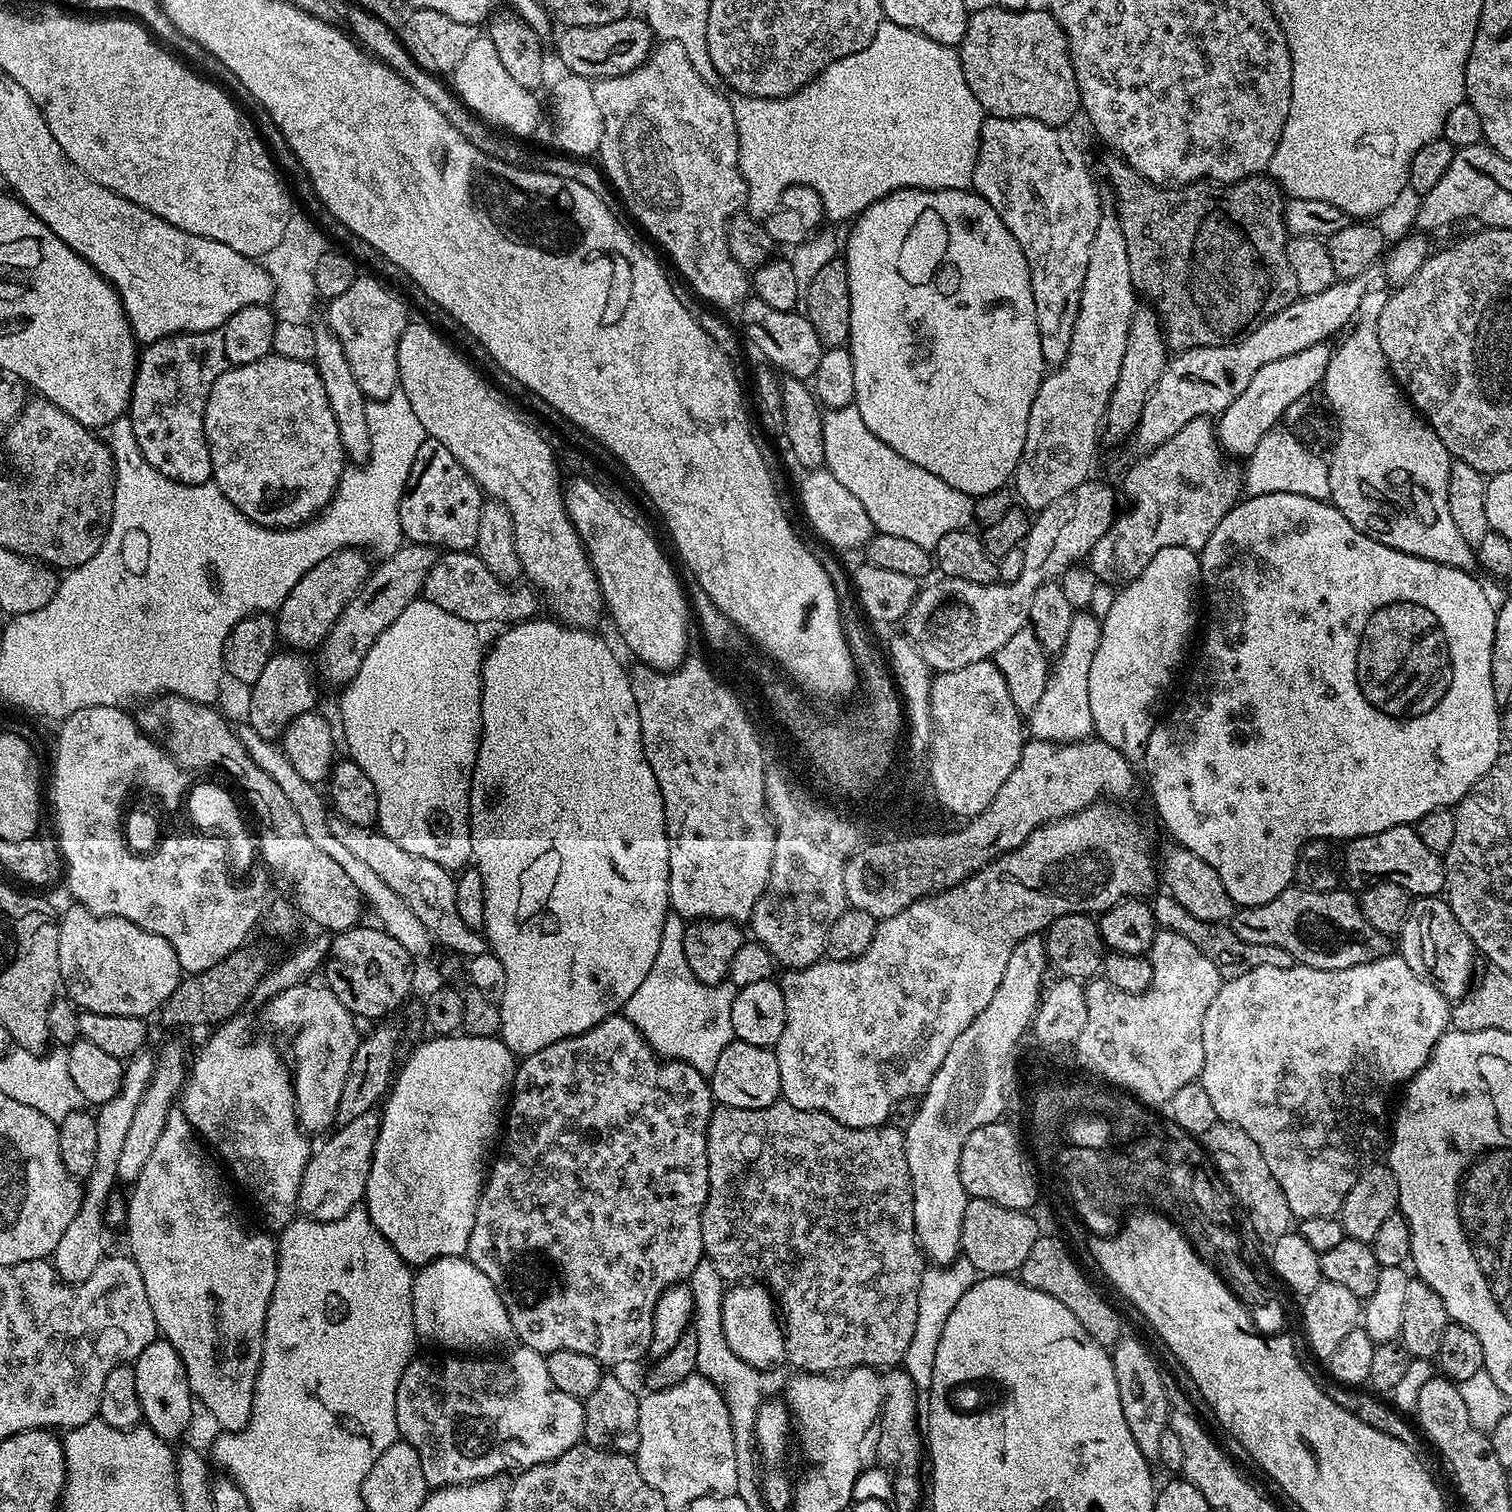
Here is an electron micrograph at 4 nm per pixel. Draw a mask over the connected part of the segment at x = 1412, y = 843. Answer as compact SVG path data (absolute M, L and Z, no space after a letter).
M1403 824L1378 834L1366 834L1347 841L1342 848L1342 880L1349 889L1363 890L1370 884L1394 882L1413 897L1440 896L1444 890L1444 861L1441 853L1428 849L1415 827Z

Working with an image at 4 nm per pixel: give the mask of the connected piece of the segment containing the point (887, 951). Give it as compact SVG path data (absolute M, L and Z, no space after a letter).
M1097 802L1072 812L1068 816L1061 817L1060 820L1050 820L1047 824L1041 825L1040 828L1034 829L1017 848L1012 852L1005 852L1004 855L998 857L996 860L990 861L986 867L981 868L980 871L968 876L960 884L955 884L952 888L945 888L942 892L937 892L931 896L926 896L922 900L916 900L912 904L906 906L893 916L885 916L876 925L873 932L872 941L866 946L862 955L853 960L830 960L821 958L815 964L806 966L805 968L798 968L795 970L788 970L783 973L784 977L779 977L778 983L782 990L782 998L786 1004L785 1022L782 1026L782 1034L778 1038L778 1042L774 1046L776 1057L778 1058L778 1074L780 1075L780 1095L787 1100L790 1106L798 1106L798 1110L810 1110L811 1112L825 1112L830 1114L830 1118L834 1118L838 1122L842 1122L851 1128L879 1128L889 1123L892 1112L895 1106L902 1099L910 1099L912 1097L919 1097L930 1086L930 1082L934 1078L934 1074L938 1070L938 1066L942 1066L942 1058L946 1058L946 1050L950 1050L950 1046L954 1042L954 1038L958 1038L958 1034L962 1030L966 1030L966 1026L970 1026L970 1022L974 1022L974 1018L982 1010L986 1010L986 1006L990 1006L990 998L994 998L994 990L998 990L998 982L1002 982L1002 974L1006 974L1006 962L1010 962L1010 950L1014 950L1014 946L1018 946L1018 942L1026 936L1035 936L1043 933L1052 921L1057 920L1059 916L1068 916L1072 912L1084 914L1099 914L1109 908L1110 905L1116 904L1117 901L1125 898L1140 898L1151 890L1155 884L1158 884L1158 860L1154 855L1152 857L1152 844L1148 841L1148 832L1142 825L1136 821L1136 816L1132 812L1127 812L1120 804L1104 804L1105 802Z

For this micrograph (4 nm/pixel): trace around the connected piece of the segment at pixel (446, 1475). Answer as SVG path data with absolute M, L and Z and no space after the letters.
M516 1346L499 1358L465 1358L460 1354L445 1357L417 1355L406 1366L396 1395L399 1439L418 1450L429 1489L500 1478L503 1472L516 1474L550 1462L584 1440L584 1405L554 1386L545 1353Z

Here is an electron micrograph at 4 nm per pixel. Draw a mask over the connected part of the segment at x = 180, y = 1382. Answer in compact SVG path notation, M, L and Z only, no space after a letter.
M157 1338L138 1354L131 1365L138 1385L138 1402L142 1406L143 1423L159 1440L173 1442L188 1428L192 1420L194 1397L186 1374L186 1366L169 1340Z

